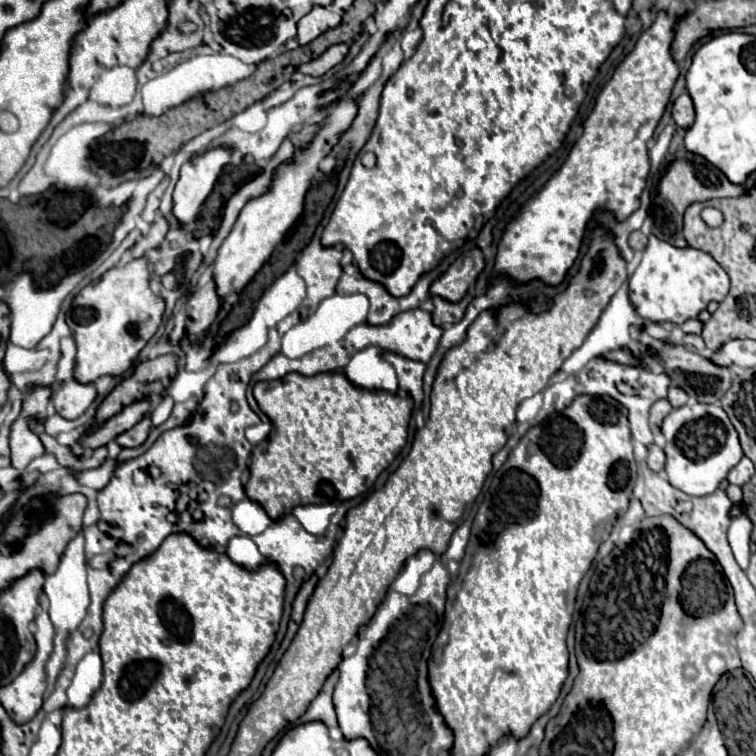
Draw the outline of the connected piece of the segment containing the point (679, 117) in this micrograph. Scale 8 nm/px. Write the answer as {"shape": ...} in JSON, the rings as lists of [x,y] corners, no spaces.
{"shape":[[[683,93],[675,103],[673,103],[673,119],[679,127],[689,129],[695,121],[695,111],[693,111],[693,101],[689,93]]]}

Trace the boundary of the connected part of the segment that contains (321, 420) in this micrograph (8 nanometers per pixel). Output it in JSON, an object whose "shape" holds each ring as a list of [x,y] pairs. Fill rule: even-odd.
{"shape":[[[287,373],[285,377],[275,381],[255,383],[253,395],[259,403],[259,409],[271,419],[273,431],[265,441],[253,447],[249,465],[251,477],[245,483],[245,493],[253,501],[263,503],[263,509],[271,519],[279,519],[295,505],[325,501],[341,503],[365,493],[375,483],[379,473],[389,467],[389,463],[397,457],[407,441],[407,423],[413,409],[411,395],[403,393],[403,397],[399,397],[397,393],[389,391],[357,389],[353,387],[353,383],[349,383],[345,373],[317,373],[313,377]]]}

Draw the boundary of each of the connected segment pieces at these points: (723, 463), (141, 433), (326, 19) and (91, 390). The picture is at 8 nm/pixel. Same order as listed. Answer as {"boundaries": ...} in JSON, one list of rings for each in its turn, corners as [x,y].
{"boundaries":[[[[693,403],[673,409],[661,425],[661,431],[667,439],[665,445],[665,475],[667,481],[685,491],[687,495],[709,495],[719,483],[727,477],[729,469],[735,467],[741,457],[741,445],[737,439],[737,431],[733,429],[727,413],[719,405]]],[[[145,415],[145,419],[141,419],[141,423],[137,423],[135,427],[131,427],[129,431],[121,433],[115,441],[121,447],[139,447],[139,445],[145,443],[145,439],[149,435],[149,429],[151,429],[151,419],[149,419],[149,415]]],[[[313,7],[305,17],[297,23],[297,41],[299,45],[307,45],[317,39],[327,29],[333,29],[341,23],[341,15],[327,7]]],[[[75,379],[63,381],[55,387],[51,401],[55,405],[55,411],[65,419],[77,419],[85,413],[85,409],[95,401],[97,391],[93,383],[81,385]]]]}

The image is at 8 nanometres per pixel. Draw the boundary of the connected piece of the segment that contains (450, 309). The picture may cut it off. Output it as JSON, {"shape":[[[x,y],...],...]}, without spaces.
{"shape":[[[469,293],[467,297],[463,297],[461,301],[457,303],[449,303],[447,299],[441,299],[441,297],[433,297],[433,303],[435,303],[435,311],[433,311],[433,323],[439,325],[439,327],[449,327],[453,325],[455,321],[459,321],[467,309],[467,305],[473,301],[473,295]]]}

